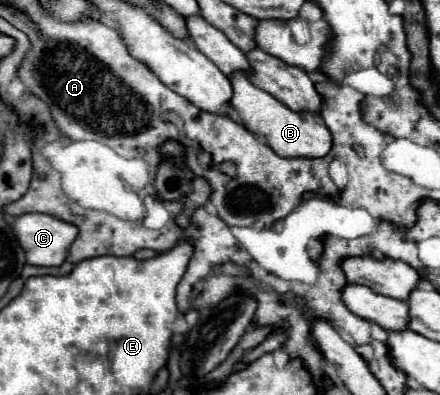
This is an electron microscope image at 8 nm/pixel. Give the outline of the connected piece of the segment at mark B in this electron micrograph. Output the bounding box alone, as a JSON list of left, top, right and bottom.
[230,73,332,159]

